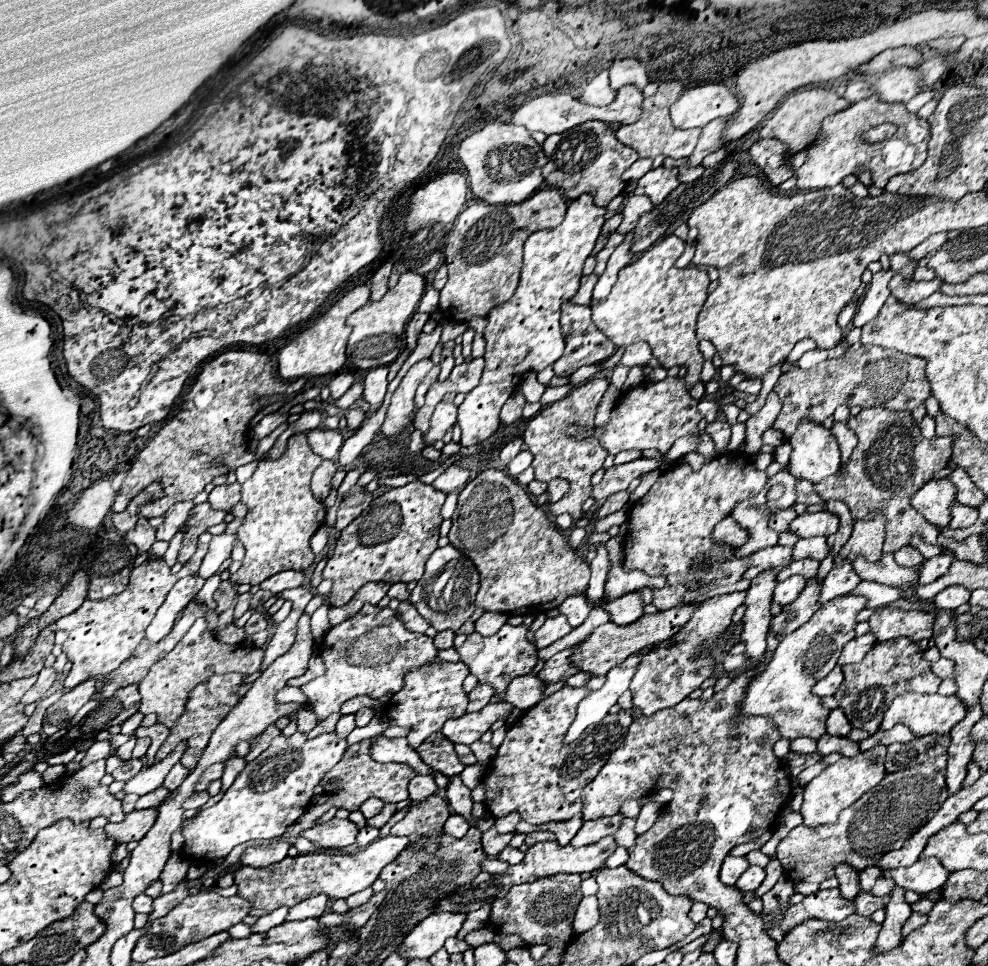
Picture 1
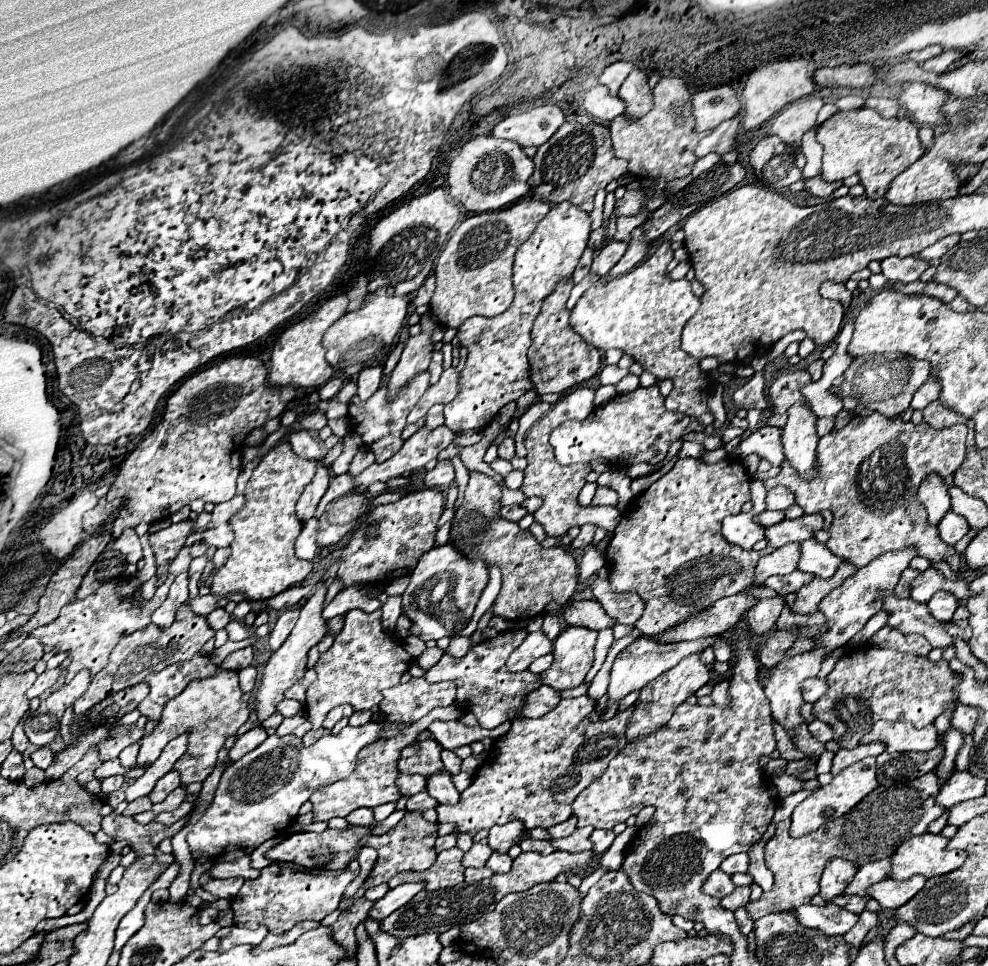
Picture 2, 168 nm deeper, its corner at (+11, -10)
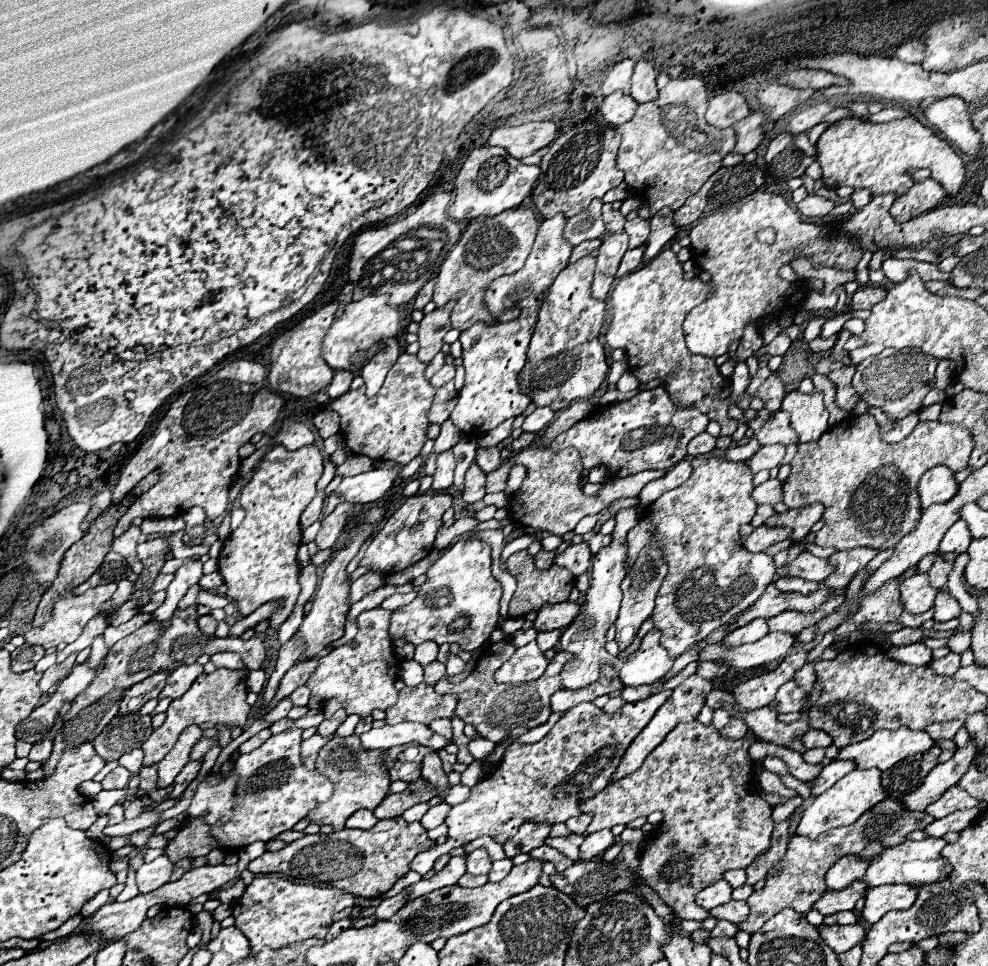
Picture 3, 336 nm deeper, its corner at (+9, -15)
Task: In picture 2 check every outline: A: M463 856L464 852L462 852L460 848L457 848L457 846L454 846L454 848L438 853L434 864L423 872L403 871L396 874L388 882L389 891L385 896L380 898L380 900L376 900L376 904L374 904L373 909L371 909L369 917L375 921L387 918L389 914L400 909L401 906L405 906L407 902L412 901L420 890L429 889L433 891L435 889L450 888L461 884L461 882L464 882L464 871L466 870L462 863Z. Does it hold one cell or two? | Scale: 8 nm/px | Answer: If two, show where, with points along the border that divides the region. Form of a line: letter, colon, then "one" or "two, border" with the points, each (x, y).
A: two, border (426, 888), (425, 883), (420, 880), (402, 882), (390, 889)

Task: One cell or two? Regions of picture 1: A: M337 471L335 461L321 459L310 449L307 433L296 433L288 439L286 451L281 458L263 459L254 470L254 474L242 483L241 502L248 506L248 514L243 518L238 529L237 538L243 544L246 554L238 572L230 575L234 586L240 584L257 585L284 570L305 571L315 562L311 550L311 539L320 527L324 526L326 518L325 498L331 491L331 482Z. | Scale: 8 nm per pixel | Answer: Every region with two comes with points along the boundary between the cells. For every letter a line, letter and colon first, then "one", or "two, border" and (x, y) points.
A: two, border (323, 459), (313, 470), (310, 478), (311, 491), (322, 501)

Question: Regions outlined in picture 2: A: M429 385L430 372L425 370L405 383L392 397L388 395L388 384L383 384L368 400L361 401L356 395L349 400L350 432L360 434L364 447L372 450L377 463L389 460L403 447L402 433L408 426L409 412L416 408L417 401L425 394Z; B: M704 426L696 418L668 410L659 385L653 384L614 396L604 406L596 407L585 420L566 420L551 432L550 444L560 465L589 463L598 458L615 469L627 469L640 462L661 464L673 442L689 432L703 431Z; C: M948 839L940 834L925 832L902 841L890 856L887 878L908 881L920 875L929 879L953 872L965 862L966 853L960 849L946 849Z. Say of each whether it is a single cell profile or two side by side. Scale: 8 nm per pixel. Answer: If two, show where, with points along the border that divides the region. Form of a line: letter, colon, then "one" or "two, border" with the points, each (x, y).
A: one
B: one
C: one

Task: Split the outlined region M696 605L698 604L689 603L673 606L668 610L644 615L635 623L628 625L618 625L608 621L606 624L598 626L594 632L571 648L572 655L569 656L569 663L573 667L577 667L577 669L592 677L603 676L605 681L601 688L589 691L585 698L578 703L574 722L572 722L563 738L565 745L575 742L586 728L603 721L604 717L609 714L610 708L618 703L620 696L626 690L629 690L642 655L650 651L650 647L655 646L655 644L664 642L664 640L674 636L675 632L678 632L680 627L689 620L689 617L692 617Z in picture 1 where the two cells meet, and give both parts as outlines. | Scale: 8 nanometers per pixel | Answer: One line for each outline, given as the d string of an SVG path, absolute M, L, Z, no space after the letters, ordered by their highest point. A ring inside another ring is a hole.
M689 603L673 606L668 610L644 615L639 620L636 620L635 623L628 625L618 625L608 621L606 624L598 626L594 632L571 648L572 655L569 656L569 663L592 677L605 677L615 664L620 663L627 656L640 652L644 648L653 647L655 644L664 642L664 640L674 636L675 632L678 632L680 627L689 620L689 617L692 617L693 609L696 608L696 605L698 604Z
M650 647L640 650L623 661L615 664L605 675L605 681L601 688L589 691L585 698L578 703L577 714L574 722L566 731L563 743L570 745L575 742L586 728L601 723L610 708L618 703L618 699L626 690L629 690L631 680L644 653L650 651Z

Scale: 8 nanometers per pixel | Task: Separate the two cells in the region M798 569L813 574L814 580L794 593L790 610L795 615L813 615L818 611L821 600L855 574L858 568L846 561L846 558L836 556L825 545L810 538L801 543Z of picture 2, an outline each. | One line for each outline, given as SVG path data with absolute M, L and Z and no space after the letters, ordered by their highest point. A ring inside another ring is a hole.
M813 538L804 540L801 543L801 557L798 569L811 573L819 579L831 578L836 570L844 565L846 558L836 556L830 552L825 545L813 540Z
M846 561L844 565L840 566L840 569L836 570L833 577L826 579L814 577L811 583L802 586L794 593L794 601L790 605L790 610L795 615L813 615L814 612L818 611L821 600L832 590L841 586L841 583L845 582L847 578L855 574L857 569L851 562Z

